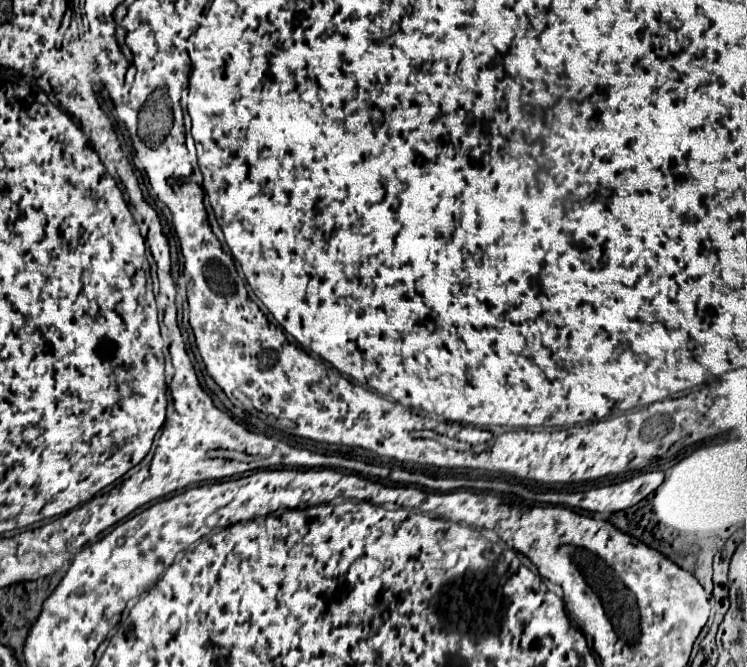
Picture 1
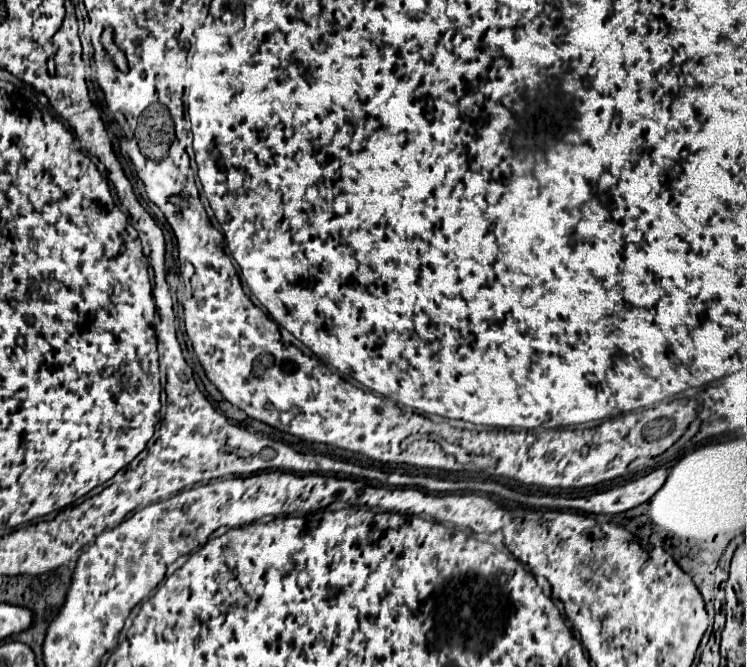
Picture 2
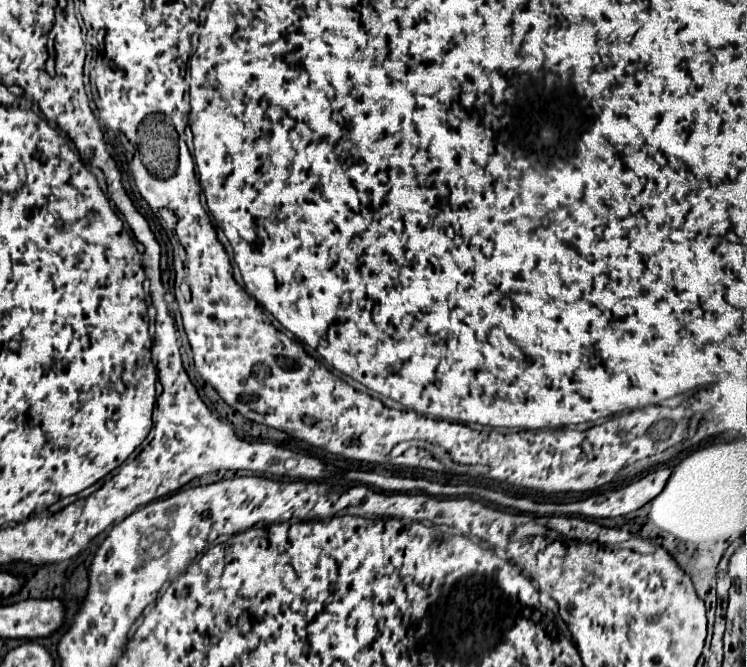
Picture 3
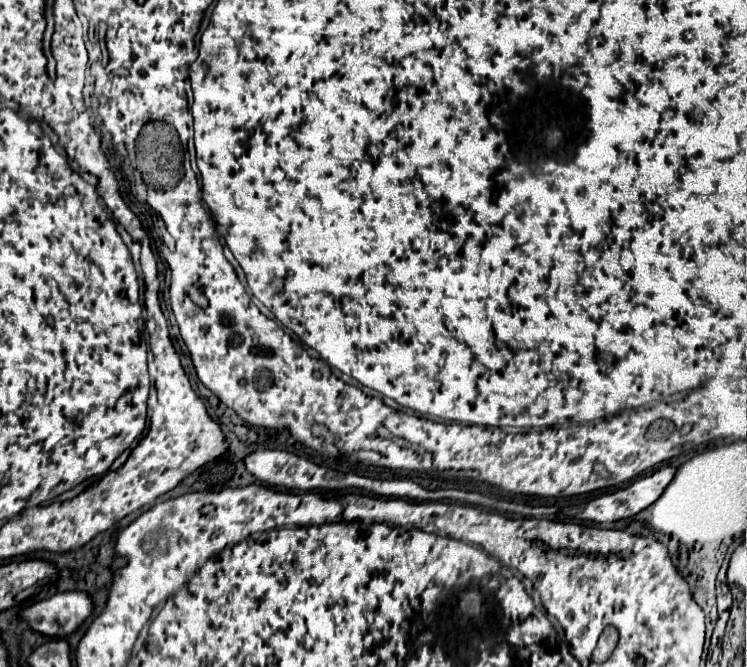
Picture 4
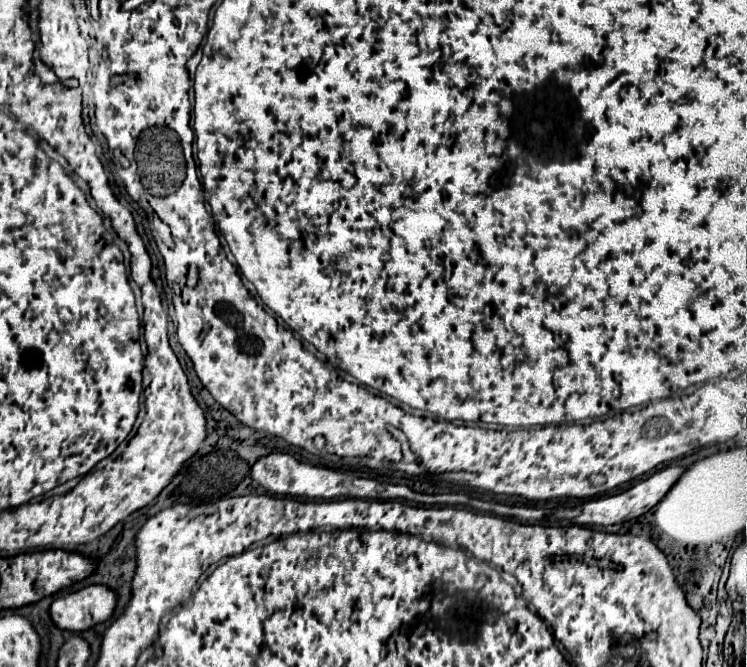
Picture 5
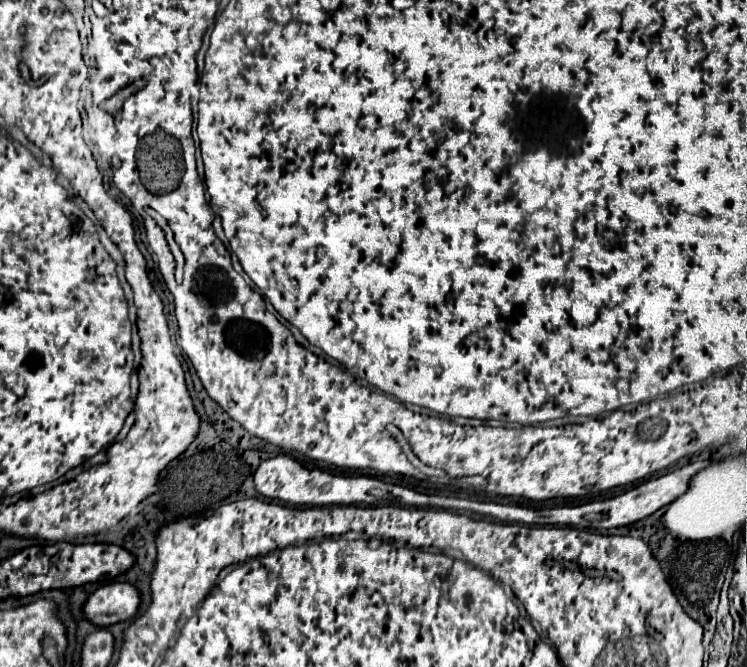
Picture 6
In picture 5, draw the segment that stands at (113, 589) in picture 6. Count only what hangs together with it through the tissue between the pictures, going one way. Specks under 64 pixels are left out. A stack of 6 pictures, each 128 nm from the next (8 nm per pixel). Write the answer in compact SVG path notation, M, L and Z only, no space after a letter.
M104 584L86 586L66 598L58 598L50 606L50 616L58 628L82 632L110 620L116 604L118 594L112 588Z

